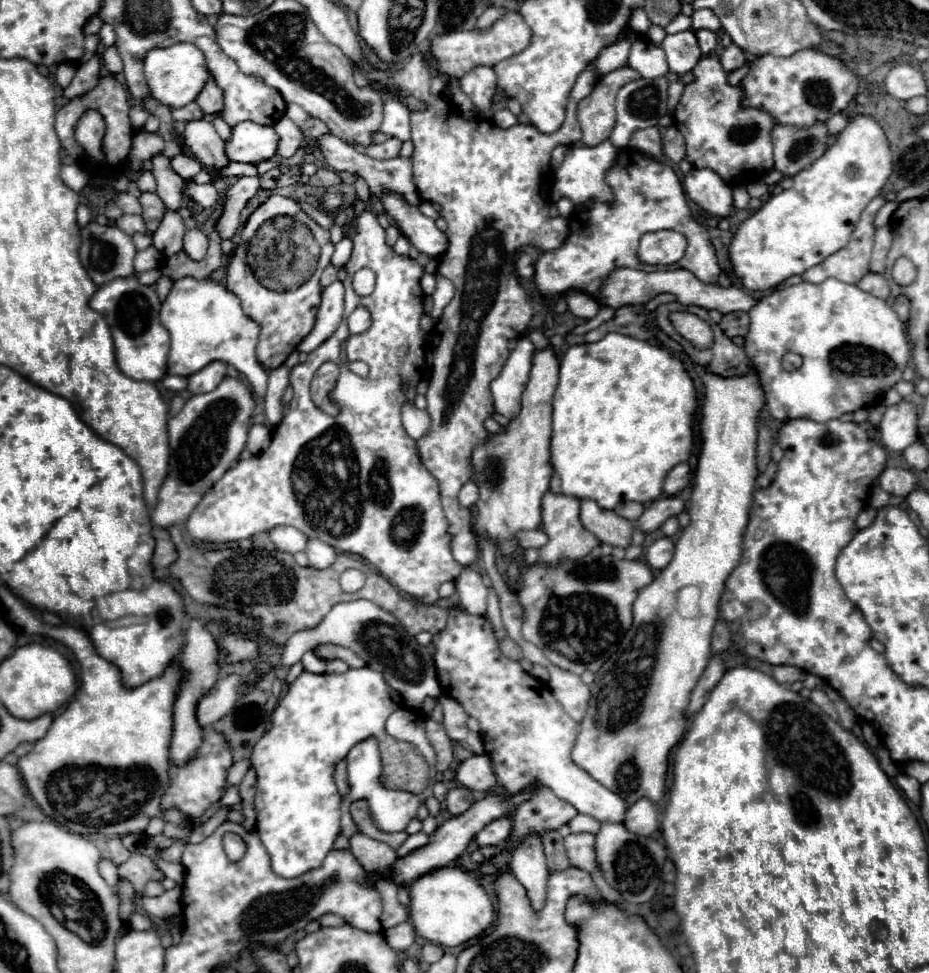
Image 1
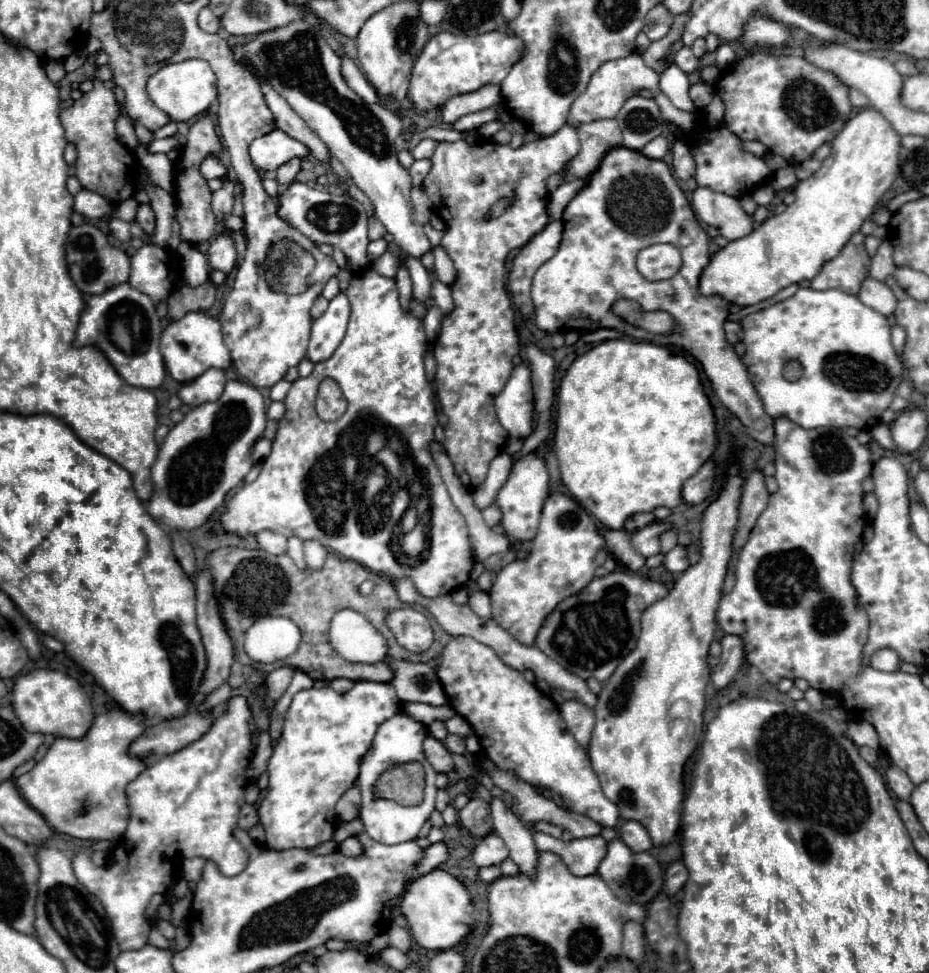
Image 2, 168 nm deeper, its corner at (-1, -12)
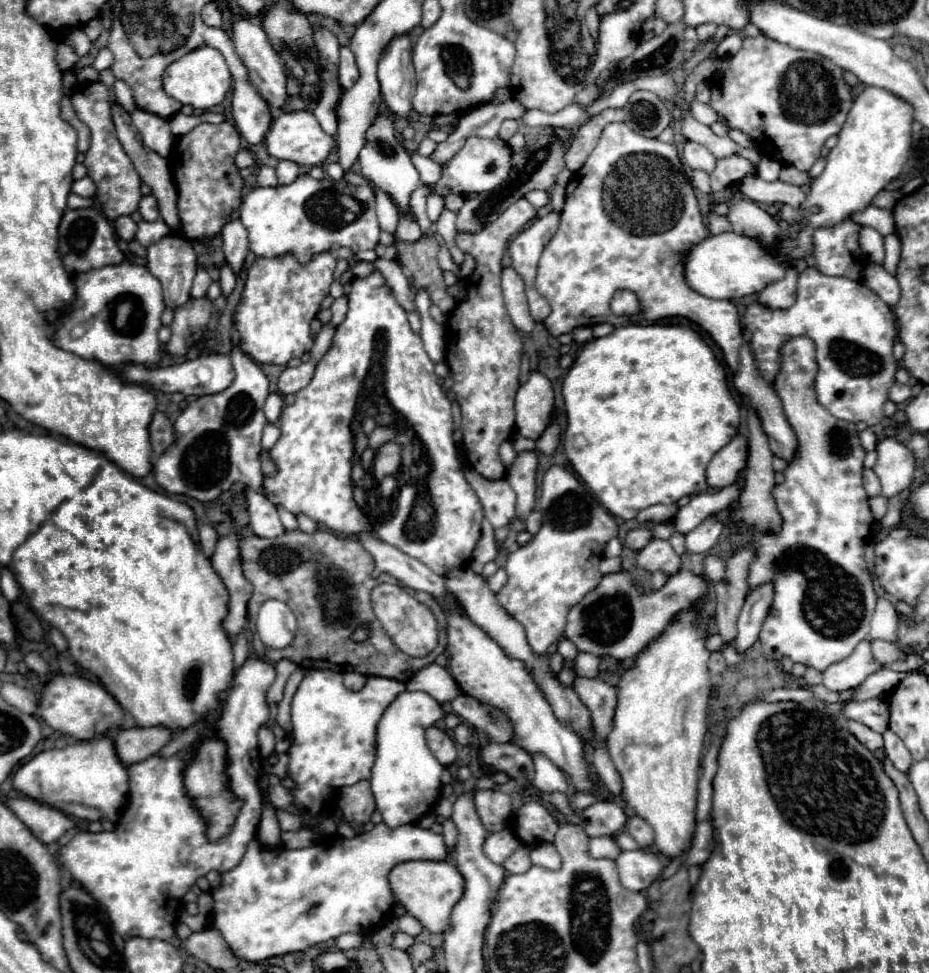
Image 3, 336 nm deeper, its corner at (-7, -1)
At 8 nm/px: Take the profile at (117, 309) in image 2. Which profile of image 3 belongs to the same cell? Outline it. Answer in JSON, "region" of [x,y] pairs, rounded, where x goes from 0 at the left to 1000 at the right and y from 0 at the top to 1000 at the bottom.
{"region":[[[130,270],[115,272],[113,276],[100,276],[96,281],[85,281],[79,285],[83,295],[83,309],[79,311],[79,320],[68,324],[61,332],[61,342],[57,353],[70,361],[76,361],[91,369],[104,369],[117,377],[130,377],[137,373],[145,375],[169,375],[173,371],[173,353],[169,348],[173,336],[173,322],[178,318],[173,291],[158,279],[154,272]]]}

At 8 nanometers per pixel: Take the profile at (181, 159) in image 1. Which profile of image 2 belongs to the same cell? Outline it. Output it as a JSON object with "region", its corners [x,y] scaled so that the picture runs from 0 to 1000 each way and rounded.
{"region":[[[223,162],[216,169],[216,179],[221,183],[238,183],[238,181],[244,181],[244,171],[240,171],[234,162]]]}

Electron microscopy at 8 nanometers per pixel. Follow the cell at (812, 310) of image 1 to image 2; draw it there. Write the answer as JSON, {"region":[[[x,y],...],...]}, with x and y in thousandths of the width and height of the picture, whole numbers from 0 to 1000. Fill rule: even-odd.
{"region":[[[860,296],[851,306],[823,319],[804,323],[795,333],[800,337],[800,354],[804,358],[800,374],[806,380],[806,386],[821,411],[823,421],[828,419],[826,423],[832,430],[845,425],[864,440],[890,438],[938,442],[942,436],[946,436],[946,428],[957,419],[970,393],[972,374],[959,354],[957,329],[912,300],[875,300],[875,296]],[[849,370],[864,374],[864,386],[858,393],[847,393],[843,388],[843,376]]]}

